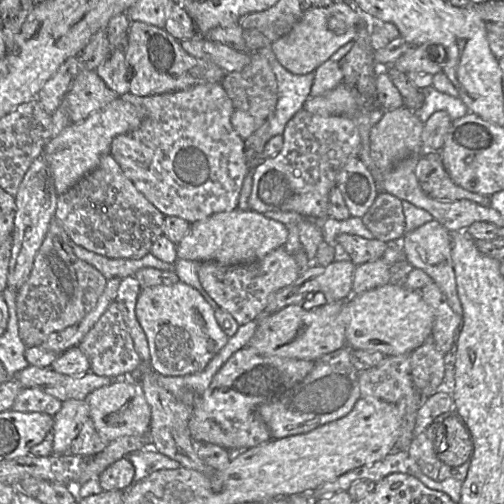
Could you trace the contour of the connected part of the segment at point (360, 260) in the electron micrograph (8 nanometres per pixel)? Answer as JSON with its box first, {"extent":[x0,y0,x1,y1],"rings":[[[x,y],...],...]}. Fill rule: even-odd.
{"extent":[336,233,388,266],"rings":[[[348,233],[339,234],[336,242],[343,246],[356,266],[381,259],[388,246],[379,239],[366,239]]]}

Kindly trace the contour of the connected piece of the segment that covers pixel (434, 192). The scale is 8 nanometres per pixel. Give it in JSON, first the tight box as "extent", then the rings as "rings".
{"extent":[415,151,490,206],"rings":[[[424,151],[415,173],[422,190],[431,198],[440,201],[467,199],[483,206],[490,206],[489,196],[468,191],[452,181],[438,151]]]}

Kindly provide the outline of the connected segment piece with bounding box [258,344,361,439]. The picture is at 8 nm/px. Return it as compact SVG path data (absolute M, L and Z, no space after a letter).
M348 344L326 354L314 362L311 372L291 389L276 399L258 407L258 414L267 425L272 439L280 439L291 435L303 434L347 415L361 397L358 383L358 371L351 361L352 347Z

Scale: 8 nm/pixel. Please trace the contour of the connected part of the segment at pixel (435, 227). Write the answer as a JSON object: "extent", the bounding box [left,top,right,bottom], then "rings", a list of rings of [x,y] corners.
{"extent":[402,219,463,367],"rings":[[[434,219],[411,232],[406,232],[402,237],[402,250],[406,261],[409,262],[412,267],[423,270],[436,284],[439,285],[450,307],[457,314],[457,316],[460,317],[460,324],[454,334],[452,348],[446,355],[444,355],[446,356],[446,360],[451,362],[451,364],[455,367],[457,340],[462,326],[461,318],[463,308],[457,294],[455,272],[451,255],[451,232]]]}

